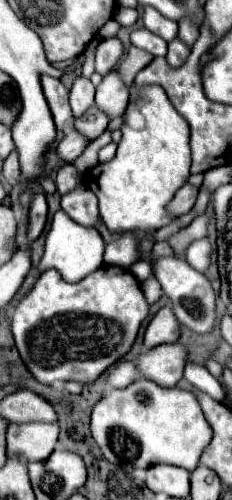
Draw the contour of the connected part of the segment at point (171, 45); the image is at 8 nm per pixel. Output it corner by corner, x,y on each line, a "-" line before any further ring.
174,38
172,42
168,42
166,60
170,66
180,66
188,58
188,52
190,52
190,48
180,38

